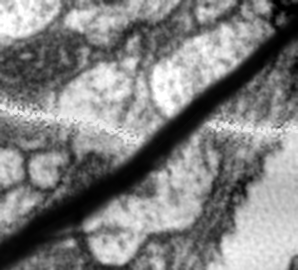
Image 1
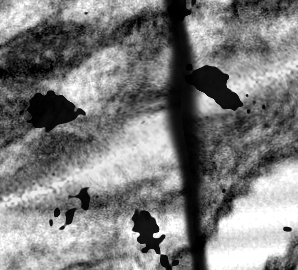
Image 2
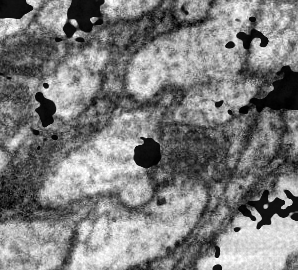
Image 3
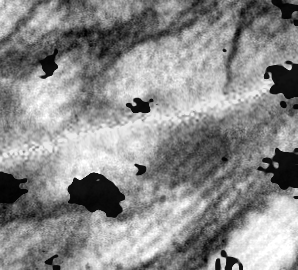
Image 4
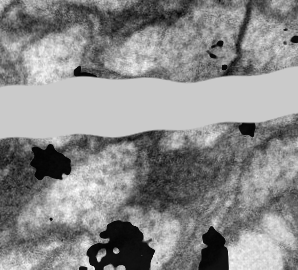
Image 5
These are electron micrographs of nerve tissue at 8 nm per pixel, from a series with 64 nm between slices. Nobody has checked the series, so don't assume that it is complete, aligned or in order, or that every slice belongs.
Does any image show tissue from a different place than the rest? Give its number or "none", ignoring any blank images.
none

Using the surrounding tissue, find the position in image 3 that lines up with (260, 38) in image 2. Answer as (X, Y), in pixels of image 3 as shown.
(292, 30)

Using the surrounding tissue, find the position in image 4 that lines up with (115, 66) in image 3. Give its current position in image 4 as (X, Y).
(104, 69)

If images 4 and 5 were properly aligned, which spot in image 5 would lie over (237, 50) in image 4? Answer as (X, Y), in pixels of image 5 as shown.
(247, 30)

